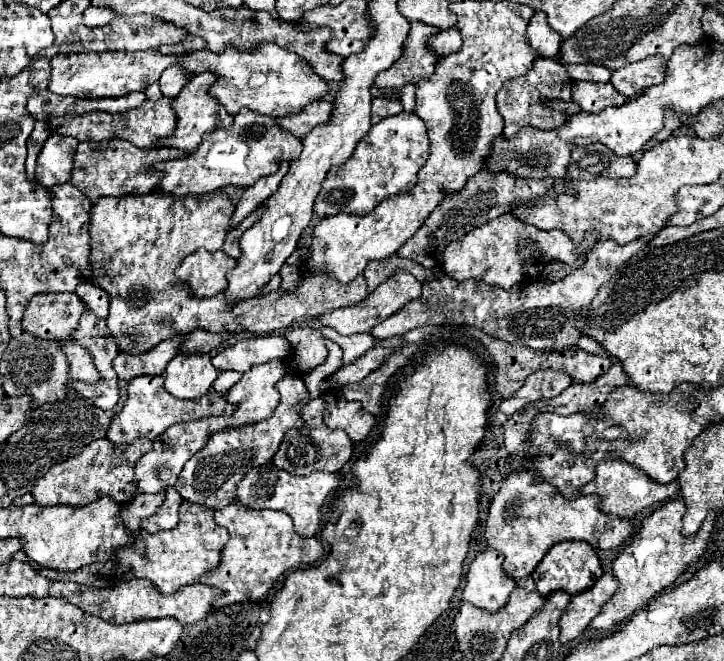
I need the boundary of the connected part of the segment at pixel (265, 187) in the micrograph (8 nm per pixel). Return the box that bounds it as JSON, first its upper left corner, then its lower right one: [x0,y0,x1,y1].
[232,163,288,227]

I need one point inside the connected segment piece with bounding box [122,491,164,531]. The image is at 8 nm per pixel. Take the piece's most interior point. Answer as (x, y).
(138, 507)

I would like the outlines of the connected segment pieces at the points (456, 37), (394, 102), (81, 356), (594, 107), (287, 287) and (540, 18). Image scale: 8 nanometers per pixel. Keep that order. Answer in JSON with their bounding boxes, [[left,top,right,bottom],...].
[[430,27,462,57],[372,97,402,123],[66,345,98,383],[572,81,626,113],[280,265,302,291],[526,13,560,57]]

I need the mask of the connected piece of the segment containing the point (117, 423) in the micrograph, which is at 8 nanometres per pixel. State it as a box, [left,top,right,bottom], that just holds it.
[106,375,234,443]

